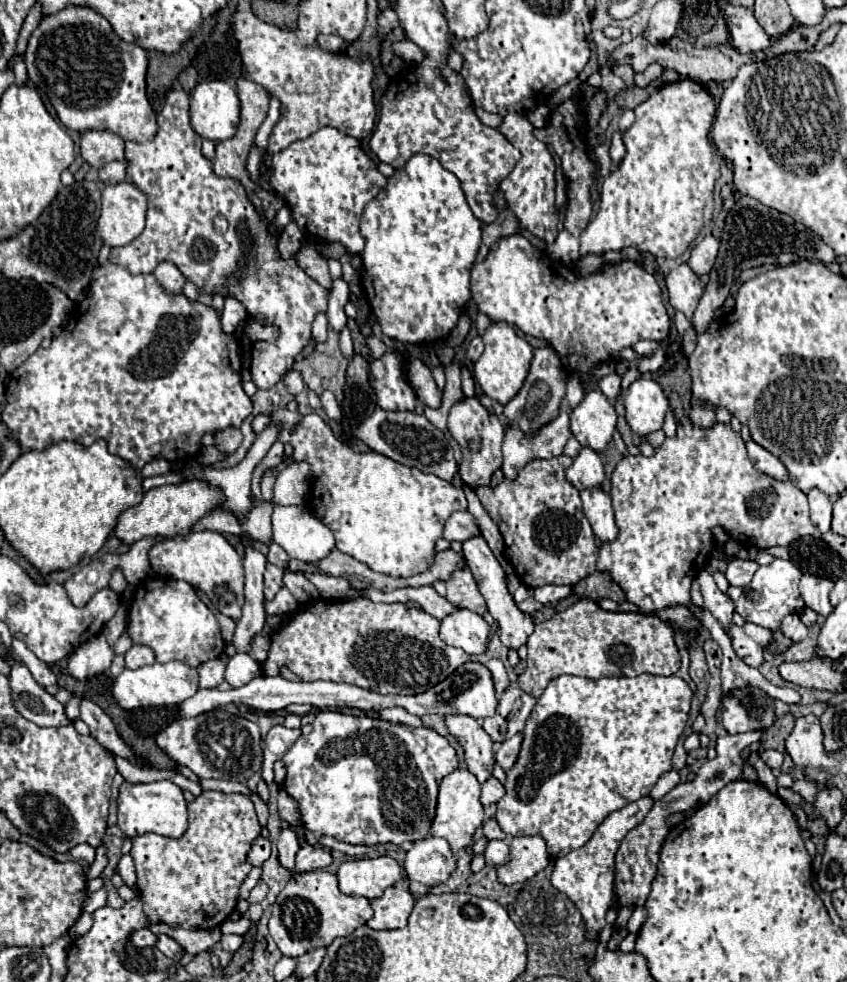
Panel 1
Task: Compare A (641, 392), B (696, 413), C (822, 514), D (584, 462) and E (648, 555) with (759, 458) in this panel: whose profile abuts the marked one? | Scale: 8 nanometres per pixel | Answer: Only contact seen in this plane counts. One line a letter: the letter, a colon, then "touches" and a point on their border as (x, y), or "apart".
A: apart
B: apart
C: apart
D: apart
E: touches (759, 469)

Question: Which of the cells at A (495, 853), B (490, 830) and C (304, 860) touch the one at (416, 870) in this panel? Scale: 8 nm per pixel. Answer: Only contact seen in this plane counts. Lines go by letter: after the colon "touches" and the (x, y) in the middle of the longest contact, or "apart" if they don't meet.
A: apart
B: apart
C: apart

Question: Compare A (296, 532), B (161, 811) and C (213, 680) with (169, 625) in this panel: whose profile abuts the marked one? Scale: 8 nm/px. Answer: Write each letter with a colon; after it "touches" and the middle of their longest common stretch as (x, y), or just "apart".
A: apart
B: apart
C: touches (209, 660)

